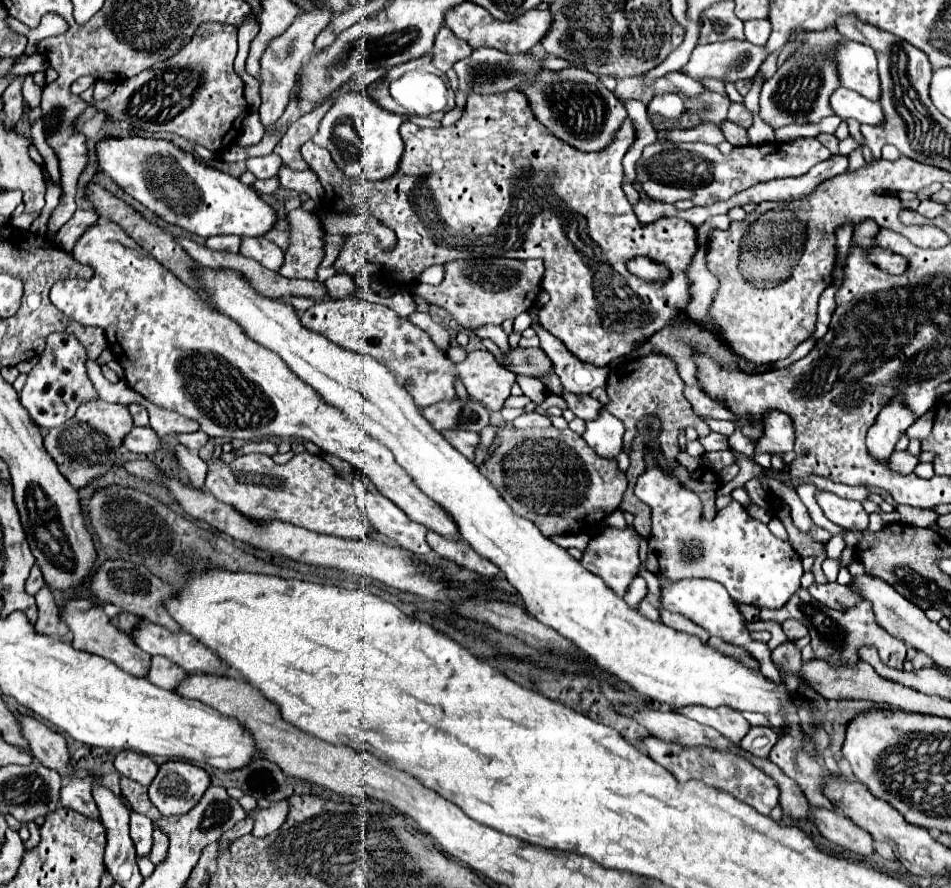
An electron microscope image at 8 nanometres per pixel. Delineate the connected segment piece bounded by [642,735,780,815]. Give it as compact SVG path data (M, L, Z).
M652 735L644 737L642 743L644 743L646 753L656 763L660 763L670 773L674 773L678 781L698 779L712 787L724 789L724 791L732 793L736 799L754 807L762 815L770 815L770 811L778 805L780 789L776 787L776 783L772 783L772 779L768 779L768 775L764 775L764 771L760 771L758 767L752 767L752 763L748 763L748 759L740 759L740 755L732 755L730 751L716 751L712 747L680 747L678 743L668 743L668 741L662 741Z

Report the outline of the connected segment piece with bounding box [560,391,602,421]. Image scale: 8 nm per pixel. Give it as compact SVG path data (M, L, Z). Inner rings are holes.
M562 391L560 397L562 397L562 399L566 401L566 405L574 411L574 415L580 417L580 419L584 419L584 421L596 419L596 415L598 415L598 411L600 411L600 407L602 407L602 405L600 405L596 399L592 399L590 395L574 395L574 393Z

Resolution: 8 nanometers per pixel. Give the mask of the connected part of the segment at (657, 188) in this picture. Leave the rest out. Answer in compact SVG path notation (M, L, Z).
M798 139L794 143L764 143L734 147L730 155L722 155L714 145L706 143L672 143L656 141L642 151L636 163L636 183L642 191L662 203L676 203L680 199L692 199L694 205L712 205L726 201L734 193L752 187L758 181L778 177L800 177L812 169L812 165L830 157L830 151L818 139Z

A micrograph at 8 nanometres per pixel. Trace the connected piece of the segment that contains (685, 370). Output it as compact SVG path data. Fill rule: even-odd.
M694 323L674 325L674 327L670 325L670 327L666 327L666 329L658 331L658 333L640 349L640 357L650 355L650 353L660 353L660 355L666 353L666 355L670 355L670 357L674 359L674 363L676 363L676 367L678 367L678 375L682 377L682 381L684 381L686 385L696 385L696 365L694 365L694 361L692 361L694 349L698 349L700 353L708 353L708 355L712 355L712 357L716 357L716 359L728 363L728 367L732 367L732 369L738 367L736 355L734 355L730 349L726 349L726 345L724 345L716 335L712 335L710 331L702 329L698 323L696 323L696 325L694 325Z

